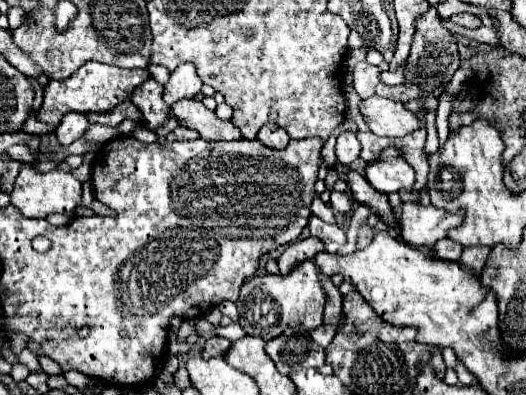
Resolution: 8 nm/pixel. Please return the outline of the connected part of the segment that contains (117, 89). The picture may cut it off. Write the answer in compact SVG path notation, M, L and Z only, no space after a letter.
M88 61L68 79L50 81L44 87L42 109L32 113L28 125L24 125L24 131L34 133L34 135L52 133L58 127L58 123L62 121L62 117L70 111L78 111L78 113L90 113L90 111L106 113L106 111L112 111L118 103L128 101L130 95L134 93L134 89L140 87L142 83L146 83L146 79L150 79L148 69L122 69L122 67L104 65L104 63L98 63L98 61Z

